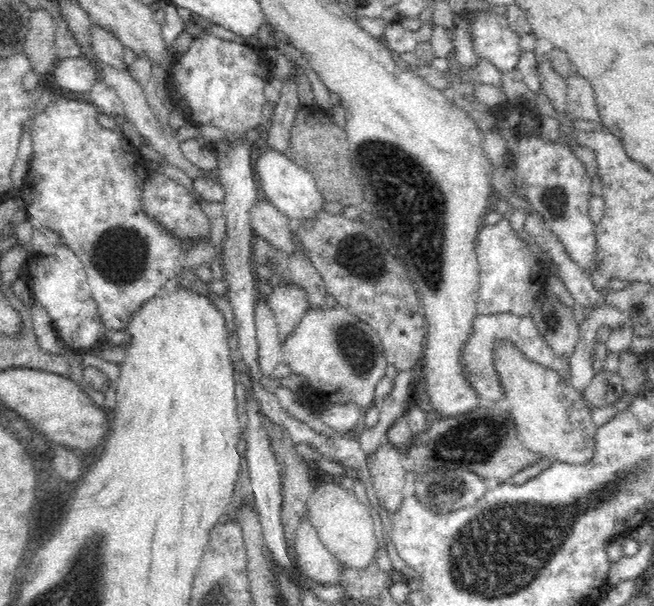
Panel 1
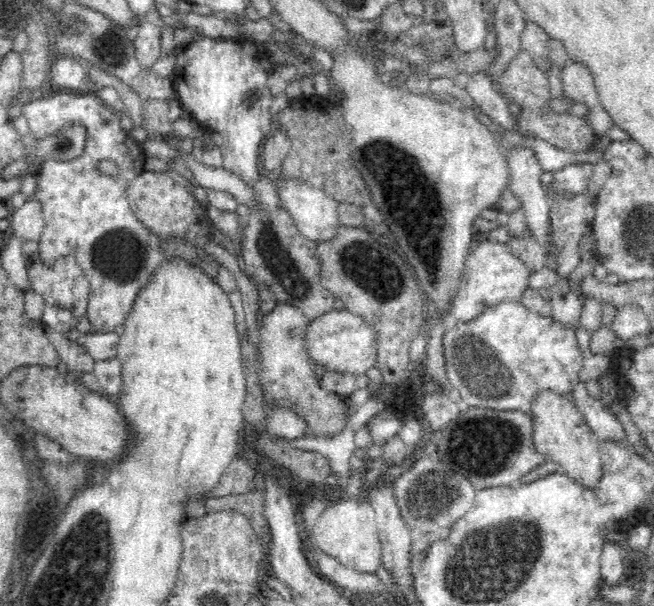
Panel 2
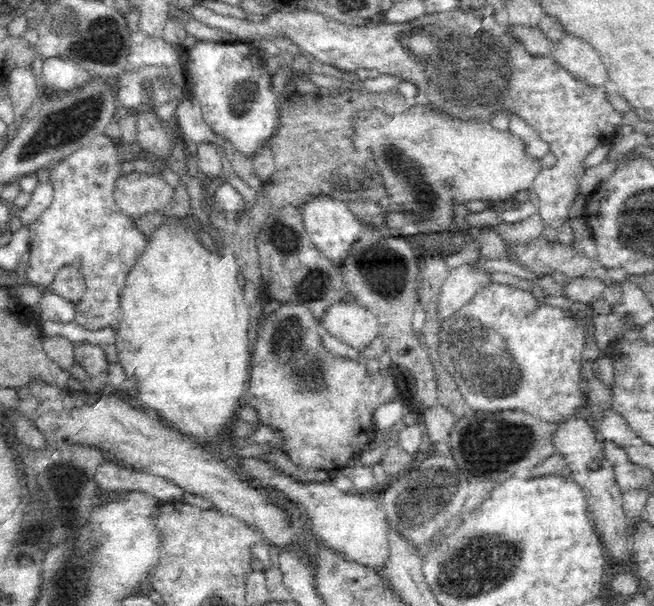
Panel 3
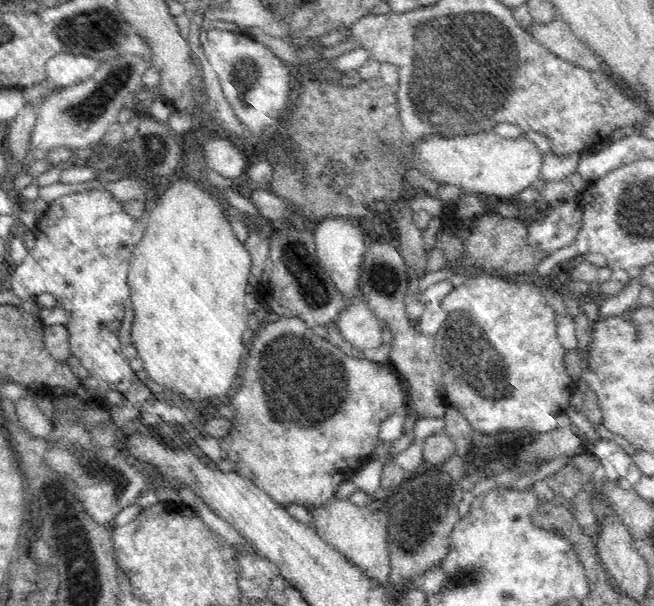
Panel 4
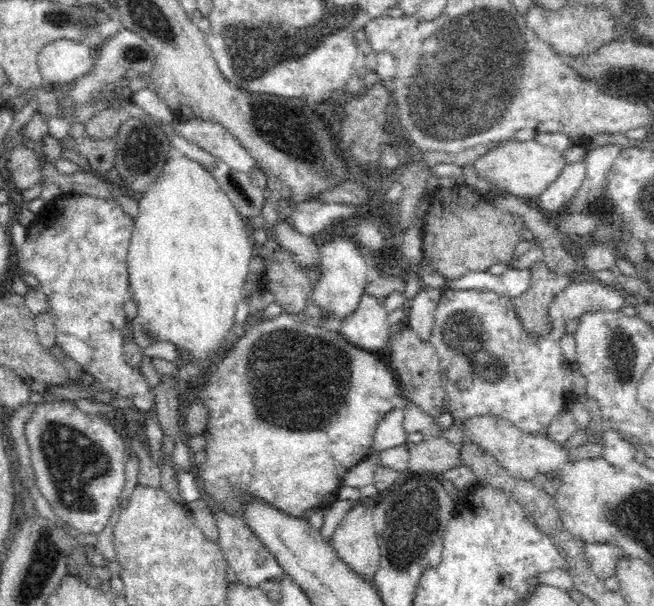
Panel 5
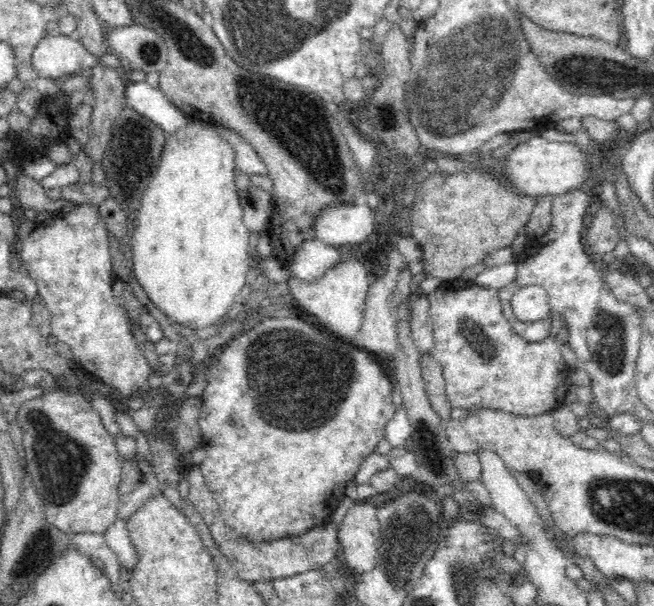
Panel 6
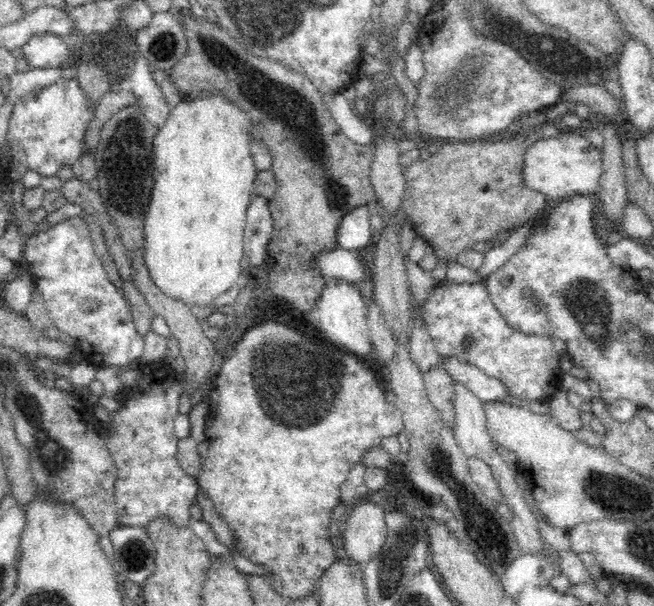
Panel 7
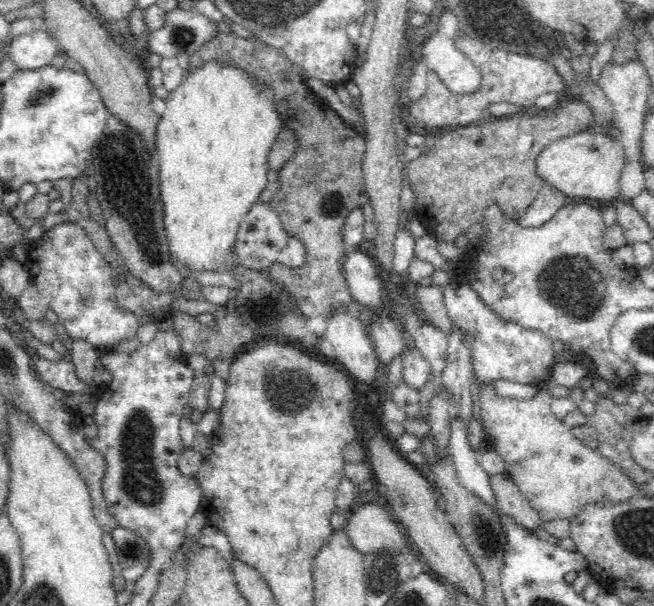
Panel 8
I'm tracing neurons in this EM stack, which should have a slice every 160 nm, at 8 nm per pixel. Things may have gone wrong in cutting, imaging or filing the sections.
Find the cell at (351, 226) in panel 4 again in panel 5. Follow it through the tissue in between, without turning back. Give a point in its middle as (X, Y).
(344, 269)

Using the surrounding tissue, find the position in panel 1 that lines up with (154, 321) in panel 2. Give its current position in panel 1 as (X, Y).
(151, 317)

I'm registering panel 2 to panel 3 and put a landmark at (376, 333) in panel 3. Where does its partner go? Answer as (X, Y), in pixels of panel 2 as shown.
(372, 337)

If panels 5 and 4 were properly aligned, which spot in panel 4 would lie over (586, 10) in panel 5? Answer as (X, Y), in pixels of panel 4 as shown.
(582, 6)

